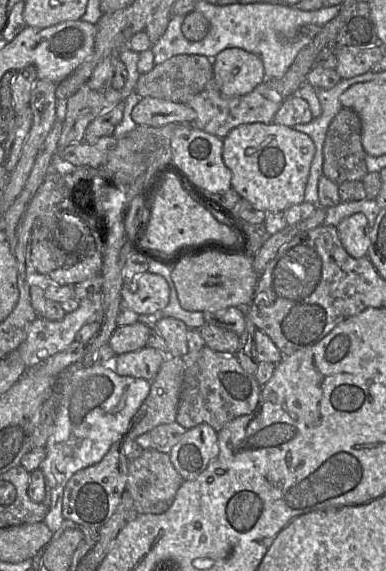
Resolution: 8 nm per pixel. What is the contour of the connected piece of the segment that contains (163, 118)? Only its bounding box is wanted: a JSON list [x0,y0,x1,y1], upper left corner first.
[131,96,197,127]

